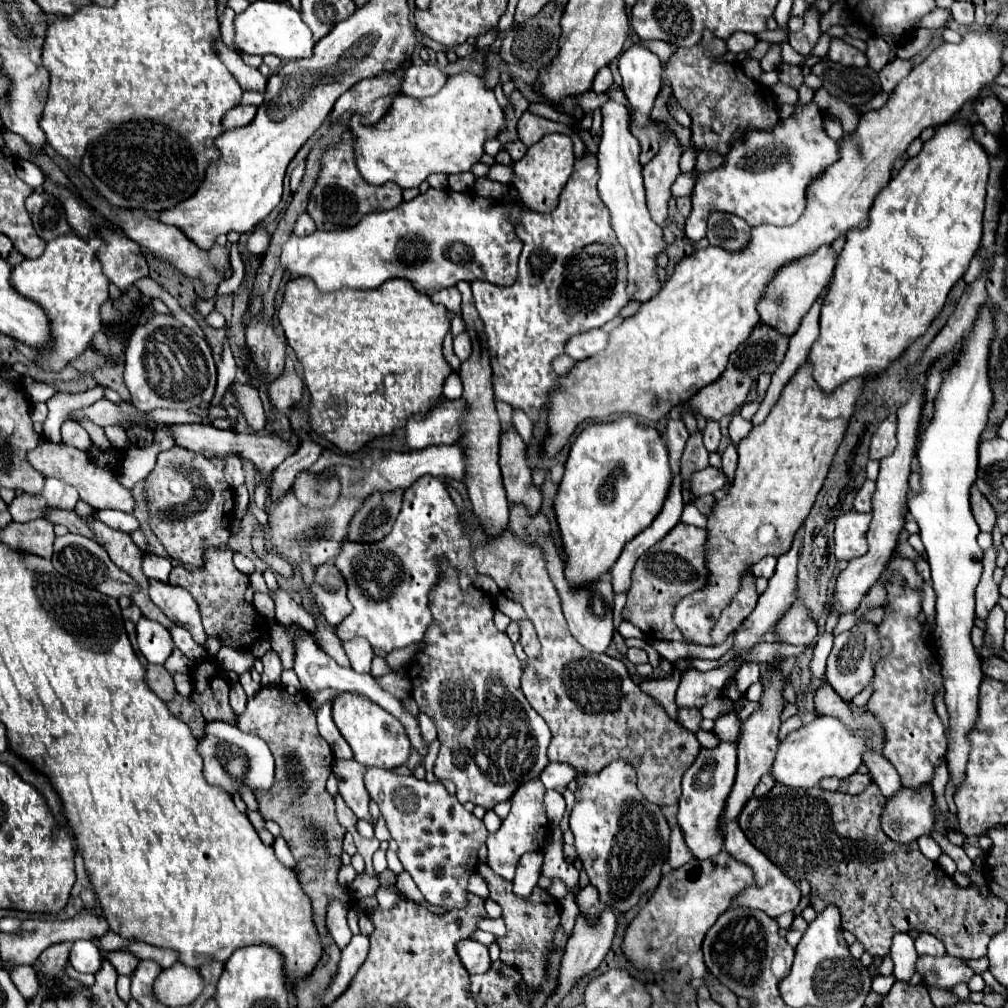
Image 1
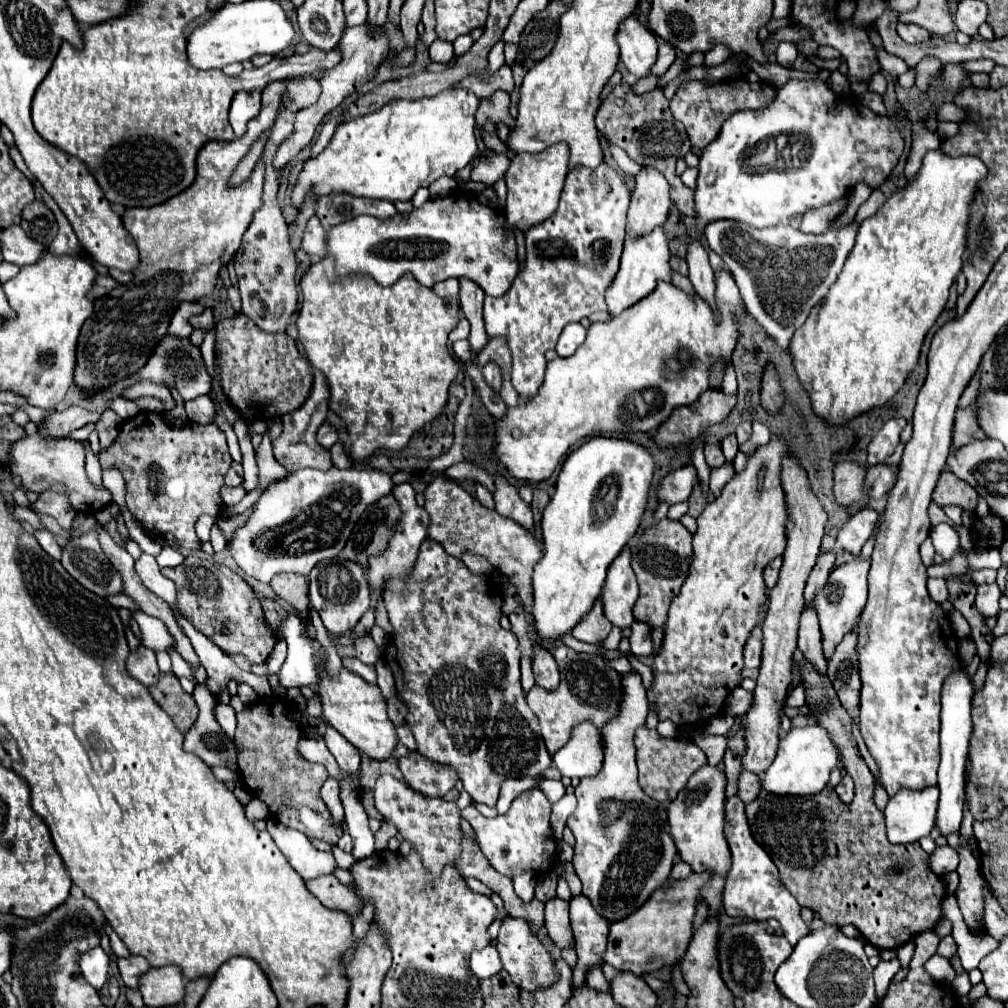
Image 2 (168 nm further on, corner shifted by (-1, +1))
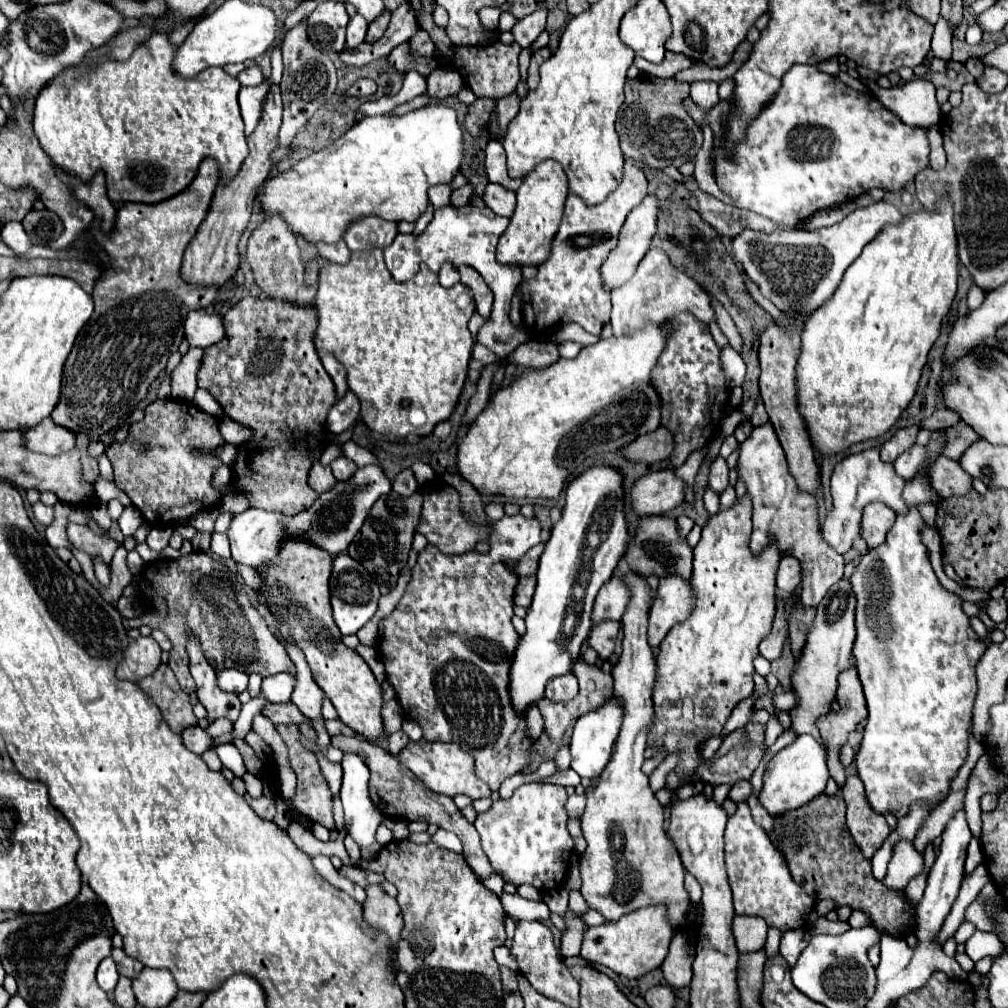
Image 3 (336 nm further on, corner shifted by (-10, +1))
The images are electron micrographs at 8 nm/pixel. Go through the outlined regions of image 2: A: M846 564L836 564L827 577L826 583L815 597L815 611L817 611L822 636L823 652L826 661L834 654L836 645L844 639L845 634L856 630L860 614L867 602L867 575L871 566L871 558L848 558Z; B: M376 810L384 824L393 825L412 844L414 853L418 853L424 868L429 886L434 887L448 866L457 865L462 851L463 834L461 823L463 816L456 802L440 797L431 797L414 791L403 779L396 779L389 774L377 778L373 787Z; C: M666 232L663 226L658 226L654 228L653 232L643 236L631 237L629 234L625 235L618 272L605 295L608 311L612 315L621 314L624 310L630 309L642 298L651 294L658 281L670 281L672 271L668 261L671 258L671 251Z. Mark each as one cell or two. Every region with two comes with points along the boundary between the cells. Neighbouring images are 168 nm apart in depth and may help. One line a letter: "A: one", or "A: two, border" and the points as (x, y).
A: one
B: one
C: one

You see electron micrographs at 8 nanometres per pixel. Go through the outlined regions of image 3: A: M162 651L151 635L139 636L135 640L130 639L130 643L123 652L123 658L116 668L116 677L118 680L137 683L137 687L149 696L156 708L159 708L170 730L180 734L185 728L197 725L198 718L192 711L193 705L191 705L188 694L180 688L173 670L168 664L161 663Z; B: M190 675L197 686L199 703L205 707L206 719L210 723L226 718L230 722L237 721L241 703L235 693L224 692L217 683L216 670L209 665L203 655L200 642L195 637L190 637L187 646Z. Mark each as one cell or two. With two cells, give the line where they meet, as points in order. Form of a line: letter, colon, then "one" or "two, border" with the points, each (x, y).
A: two, border (161, 664), (149, 675), (135, 682)
B: one

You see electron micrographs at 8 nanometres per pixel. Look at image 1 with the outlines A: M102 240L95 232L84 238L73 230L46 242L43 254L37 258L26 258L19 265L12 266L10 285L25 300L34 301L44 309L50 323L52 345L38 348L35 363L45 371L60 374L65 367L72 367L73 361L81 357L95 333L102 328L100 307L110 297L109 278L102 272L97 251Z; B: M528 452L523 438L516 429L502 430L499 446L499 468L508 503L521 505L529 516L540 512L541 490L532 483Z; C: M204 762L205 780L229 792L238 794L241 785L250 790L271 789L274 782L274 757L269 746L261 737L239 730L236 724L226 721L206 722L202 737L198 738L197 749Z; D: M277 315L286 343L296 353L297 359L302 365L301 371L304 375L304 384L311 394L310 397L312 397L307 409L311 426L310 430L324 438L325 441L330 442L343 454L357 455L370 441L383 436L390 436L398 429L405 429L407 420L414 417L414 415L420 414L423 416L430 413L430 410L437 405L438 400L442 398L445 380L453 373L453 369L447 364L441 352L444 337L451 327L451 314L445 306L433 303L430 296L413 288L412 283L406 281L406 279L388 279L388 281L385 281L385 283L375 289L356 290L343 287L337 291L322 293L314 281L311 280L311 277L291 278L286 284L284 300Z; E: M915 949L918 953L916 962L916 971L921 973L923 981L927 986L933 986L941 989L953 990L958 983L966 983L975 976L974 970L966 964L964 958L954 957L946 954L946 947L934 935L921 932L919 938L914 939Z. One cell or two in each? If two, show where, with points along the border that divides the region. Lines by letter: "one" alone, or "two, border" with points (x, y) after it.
A: one
B: one
C: one
D: one
E: two, border (945, 954), (920, 954), (918, 956)

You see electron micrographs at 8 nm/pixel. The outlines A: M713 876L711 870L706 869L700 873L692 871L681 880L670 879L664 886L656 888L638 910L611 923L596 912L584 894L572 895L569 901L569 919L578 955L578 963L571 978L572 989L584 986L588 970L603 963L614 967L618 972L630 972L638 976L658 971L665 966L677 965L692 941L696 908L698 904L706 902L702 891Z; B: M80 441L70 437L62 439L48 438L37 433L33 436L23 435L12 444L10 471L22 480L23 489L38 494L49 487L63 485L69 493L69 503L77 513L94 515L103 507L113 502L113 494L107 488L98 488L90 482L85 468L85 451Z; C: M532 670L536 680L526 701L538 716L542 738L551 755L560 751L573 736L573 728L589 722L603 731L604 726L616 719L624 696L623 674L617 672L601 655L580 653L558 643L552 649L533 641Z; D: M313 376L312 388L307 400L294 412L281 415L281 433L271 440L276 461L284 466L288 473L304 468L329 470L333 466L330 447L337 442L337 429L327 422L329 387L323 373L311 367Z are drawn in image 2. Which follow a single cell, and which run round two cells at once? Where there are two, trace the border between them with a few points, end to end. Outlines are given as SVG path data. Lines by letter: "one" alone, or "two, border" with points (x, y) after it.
A: two, border (611, 923), (607, 933), (607, 944), (602, 955), (604, 962)
B: one
C: two, border (551, 649), (550, 653), (559, 671), (558, 684), (552, 690), (536, 685)
D: two, border (326, 421), (317, 428), (315, 439), (328, 451)

